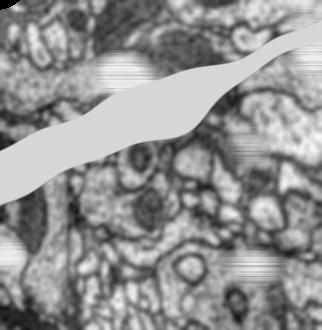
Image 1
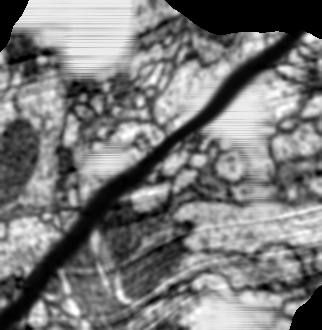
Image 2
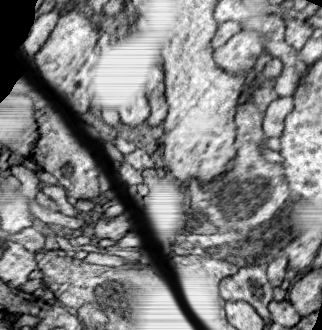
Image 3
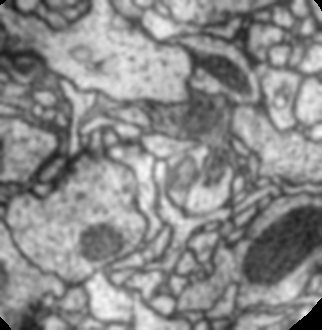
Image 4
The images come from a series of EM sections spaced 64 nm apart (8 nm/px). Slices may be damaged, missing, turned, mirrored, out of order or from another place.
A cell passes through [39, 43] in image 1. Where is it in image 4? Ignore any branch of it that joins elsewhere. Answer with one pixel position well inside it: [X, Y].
[319, 132]

